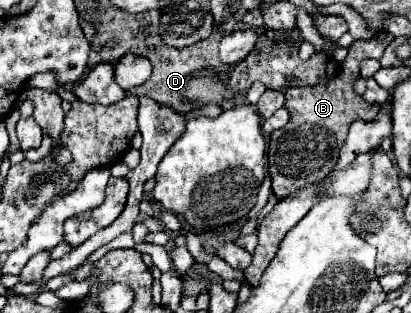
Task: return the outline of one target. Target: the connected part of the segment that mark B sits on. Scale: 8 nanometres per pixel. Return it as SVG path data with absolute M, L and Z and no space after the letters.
M378 31L370 41L360 39L348 49L342 71L328 83L328 87L290 87L284 91L284 107L290 111L290 121L286 127L272 133L268 143L268 173L272 177L272 191L278 199L284 199L300 187L328 175L338 161L338 149L346 139L348 127L358 119L378 115L380 107L368 105L358 93L354 93L354 83L360 77L360 63L364 59L382 57L388 45L390 35Z

